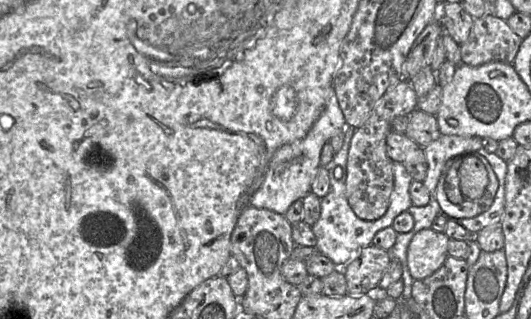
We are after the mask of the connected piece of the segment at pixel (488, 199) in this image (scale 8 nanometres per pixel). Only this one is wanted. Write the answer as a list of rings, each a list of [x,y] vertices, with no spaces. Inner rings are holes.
[[[478,152],[472,153],[482,161],[488,172],[488,186],[481,198],[476,200],[465,200],[462,204],[451,203],[444,189],[446,170],[442,171],[435,189],[436,203],[444,215],[451,219],[474,218],[486,212],[494,202],[499,182],[490,163]]]

